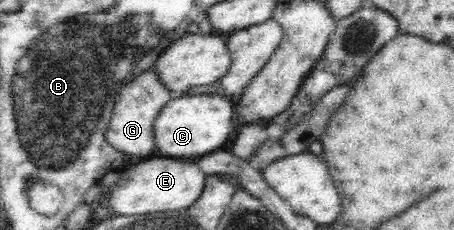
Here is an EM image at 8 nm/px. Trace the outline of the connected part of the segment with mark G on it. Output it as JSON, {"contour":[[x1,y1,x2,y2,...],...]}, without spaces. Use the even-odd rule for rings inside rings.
{"contour":[[154,69,145,71,120,89,111,121,105,131,105,140,113,148,133,157,145,157,155,150,153,125,161,109,170,101,171,92,159,80]]}

